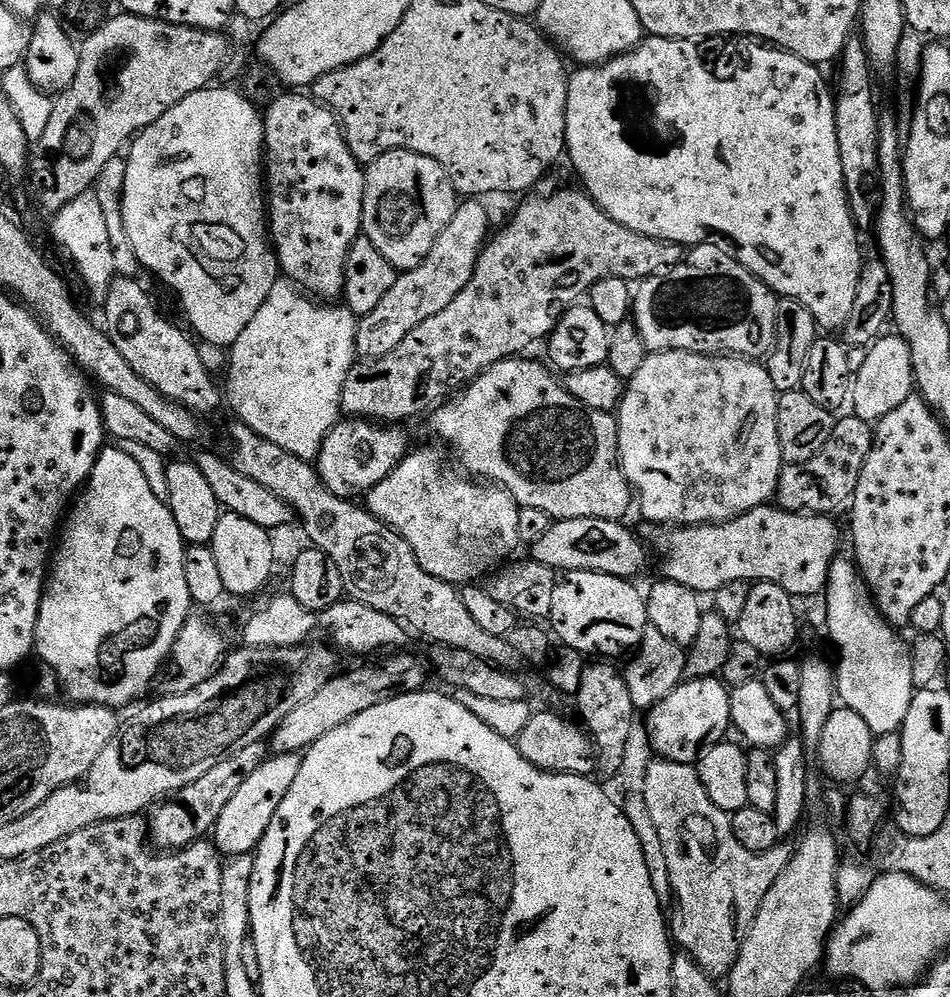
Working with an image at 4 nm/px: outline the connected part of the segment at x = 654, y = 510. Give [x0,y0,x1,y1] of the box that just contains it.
[618,352,785,526]

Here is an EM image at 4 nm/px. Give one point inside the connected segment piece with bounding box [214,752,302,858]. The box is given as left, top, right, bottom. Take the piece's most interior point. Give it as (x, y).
(240, 827)

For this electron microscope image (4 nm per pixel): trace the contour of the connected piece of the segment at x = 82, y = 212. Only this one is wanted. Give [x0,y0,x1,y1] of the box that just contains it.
[52,191,116,298]

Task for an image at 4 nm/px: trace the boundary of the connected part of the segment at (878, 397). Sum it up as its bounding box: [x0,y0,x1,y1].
[850,334,914,423]

